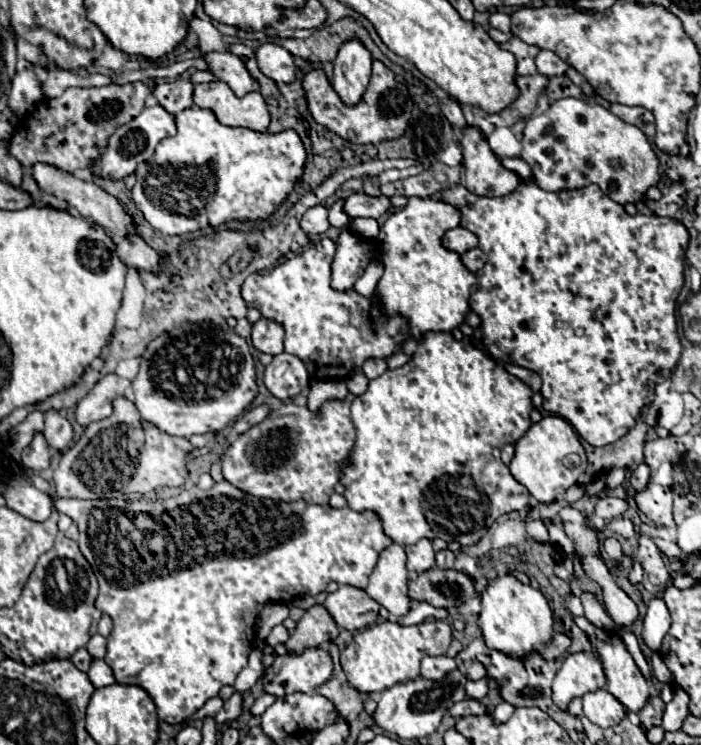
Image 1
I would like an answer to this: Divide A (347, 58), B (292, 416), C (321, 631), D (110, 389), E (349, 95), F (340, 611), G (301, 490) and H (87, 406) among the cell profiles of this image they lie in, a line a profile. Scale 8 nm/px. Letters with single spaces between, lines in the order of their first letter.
A E
B G
C
D H
F

